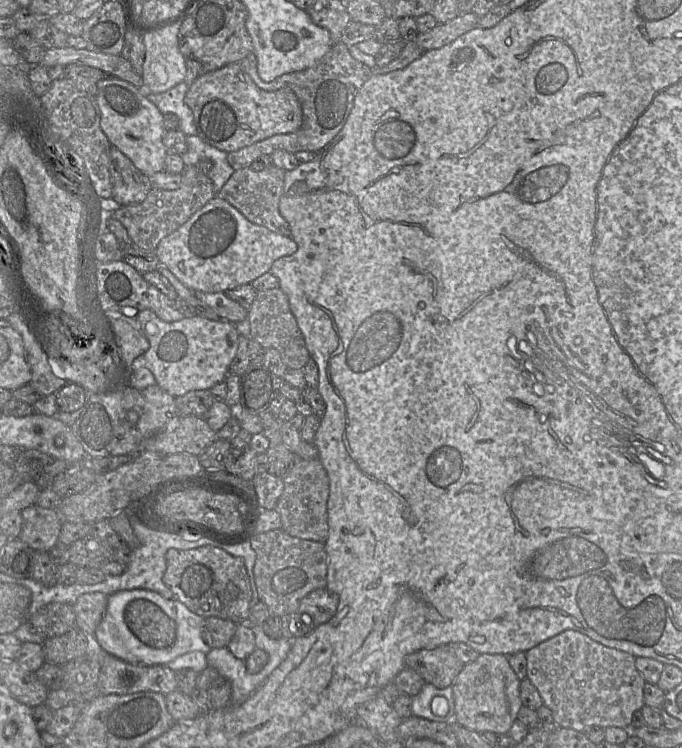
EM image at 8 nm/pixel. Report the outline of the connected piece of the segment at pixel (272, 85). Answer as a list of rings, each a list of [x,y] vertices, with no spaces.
[[[342,42],[333,44],[330,50],[312,67],[283,74],[271,82],[263,81],[257,72],[257,59],[253,52],[238,62],[254,83],[264,91],[290,89],[297,96],[303,112],[302,124],[295,132],[278,134],[227,154],[227,161],[234,170],[249,167],[262,155],[276,150],[291,153],[311,151],[318,153],[328,145],[344,126],[353,106],[354,98],[364,82],[373,75],[373,69],[357,61]]]

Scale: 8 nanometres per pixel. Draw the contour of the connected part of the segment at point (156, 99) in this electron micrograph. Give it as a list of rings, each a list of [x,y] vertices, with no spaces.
[[[184,81],[180,82],[176,86],[162,93],[152,93],[148,87],[142,85],[138,87],[139,92],[144,97],[147,97],[162,114],[173,113],[178,117],[179,126],[178,129],[185,135],[197,135],[197,129],[194,123],[194,117],[192,110],[186,105],[184,97],[193,81],[186,84]]]

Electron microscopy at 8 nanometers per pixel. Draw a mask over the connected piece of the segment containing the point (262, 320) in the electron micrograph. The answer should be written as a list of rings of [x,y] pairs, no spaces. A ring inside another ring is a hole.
[[[276,287],[257,291],[257,295],[248,309],[247,319],[250,323],[250,338],[258,342],[265,350],[276,349],[290,369],[303,368],[310,359],[304,336],[291,310],[287,295]]]

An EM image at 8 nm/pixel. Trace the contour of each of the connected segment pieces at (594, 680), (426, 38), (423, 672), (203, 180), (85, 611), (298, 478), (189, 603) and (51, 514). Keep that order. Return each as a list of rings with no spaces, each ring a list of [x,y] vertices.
[[[565,630],[525,652],[527,677],[537,688],[543,704],[553,715],[555,727],[584,731],[591,726],[626,728],[635,711],[644,703],[645,680],[635,666],[635,657],[627,652],[607,647],[575,630]]]
[[[472,11],[466,14],[459,14],[452,20],[437,24],[425,33],[419,33],[415,43],[425,52],[441,48],[461,35],[478,27],[479,17]]]
[[[449,645],[412,652],[405,657],[404,663],[405,668],[415,670],[425,683],[439,689],[452,685],[465,666]]]
[[[202,159],[195,165],[185,166],[181,172],[181,185],[178,189],[152,188],[142,202],[121,205],[113,212],[113,218],[126,228],[133,244],[146,251],[155,251],[164,237],[177,230],[215,196],[212,181],[207,176],[211,168],[210,159]]]
[[[101,592],[82,594],[78,597],[72,608],[76,617],[75,627],[86,635],[93,636],[105,614],[107,596]]]
[[[319,458],[296,459],[283,482],[284,490],[275,507],[280,514],[281,529],[294,537],[325,543],[329,534],[327,504],[330,486],[327,472]]]
[[[206,545],[189,550],[169,549],[165,559],[166,571],[163,582],[170,588],[175,600],[179,600],[190,611],[203,618],[218,617],[235,623],[249,623],[251,590],[242,558],[232,556],[220,547]]]
[[[34,504],[23,509],[21,515],[21,541],[36,551],[50,551],[58,543],[63,521],[57,509]]]

